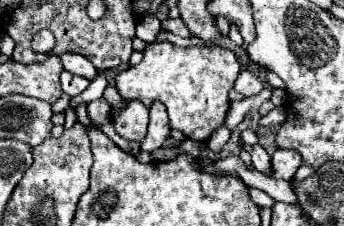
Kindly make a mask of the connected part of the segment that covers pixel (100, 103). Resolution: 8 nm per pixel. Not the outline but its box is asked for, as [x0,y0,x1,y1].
[87,99,111,131]

